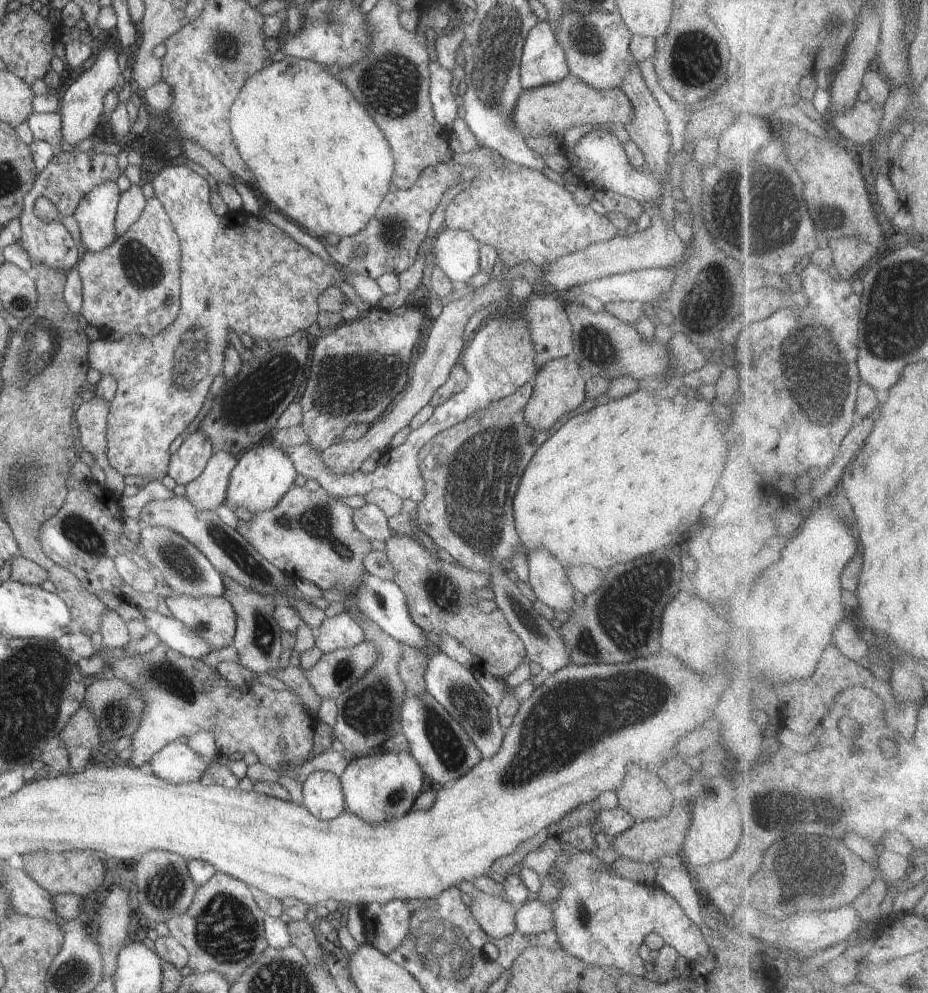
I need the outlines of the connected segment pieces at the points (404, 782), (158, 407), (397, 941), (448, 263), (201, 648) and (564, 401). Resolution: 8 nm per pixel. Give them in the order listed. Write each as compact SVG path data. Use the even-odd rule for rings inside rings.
M382 748L358 756L339 776L346 811L372 824L402 818L412 810L416 797L424 790L424 776L416 759L405 751Z
M170 165L163 168L161 172L154 174L153 177L149 177L152 188L155 192L155 197L164 205L166 212L169 214L170 220L173 222L173 227L179 236L181 246L181 259L180 259L180 284L182 290L180 290L180 314L178 318L170 326L167 326L160 334L151 337L141 337L136 335L126 335L125 337L118 339L117 341L99 339L89 343L89 349L87 352L87 359L92 369L100 372L102 376L110 375L115 378L117 382L117 391L115 397L109 403L109 413L107 416L107 457L112 470L118 472L122 477L125 476L148 476L150 478L157 477L157 480L161 480L166 474L170 478L174 478L177 484L186 486L189 482L192 482L203 470L206 468L207 462L213 452L212 443L209 442L207 436L200 430L196 429L194 432L190 432L186 436L186 439L180 444L180 447L174 454L170 454L170 446L172 442L176 440L177 436L180 436L190 423L198 414L200 414L200 408L204 406L204 400L208 396L208 391L214 378L223 371L223 364L225 361L225 350L230 346L237 344L236 338L242 334L251 336L254 340L264 339L269 341L275 341L278 339L286 338L291 334L298 331L307 331L314 322L318 320L318 314L320 314L318 297L325 292L326 289L334 287L338 282L344 282L347 278L347 274L343 273L342 269L339 269L330 260L330 257L326 261L323 261L322 257L319 257L316 253L310 252L308 248L302 246L299 242L296 242L294 238L286 234L282 229L279 229L273 222L262 220L258 230L253 229L246 224L238 224L234 221L232 213L226 214L226 216L218 216L212 208L210 203L210 187L208 181L200 174L196 173L187 165ZM230 330L234 330L236 338L230 334Z
M402 899L365 906L362 919L366 928L366 944L376 947L388 957L408 936L413 912Z
M446 227L438 231L436 240L433 242L432 252L435 254L436 266L442 269L456 286L465 286L470 278L481 270L479 257L481 245L469 230L456 230Z
M141 610L141 613L149 630L172 650L182 653L185 657L199 660L211 652L204 638L172 615L164 616L150 610Z
M574 357L545 362L533 378L533 393L525 406L525 421L534 430L546 430L566 413L576 410L587 398L587 376Z

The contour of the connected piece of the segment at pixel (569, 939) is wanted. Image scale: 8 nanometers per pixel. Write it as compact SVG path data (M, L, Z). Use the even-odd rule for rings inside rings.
M563 850L557 858L555 867L551 870L551 875L557 876L558 874L564 879L562 880L560 899L551 904L555 924L553 930L557 932L562 948L587 965L603 966L608 969L617 968L625 970L631 975L644 977L648 970L645 968L645 962L638 955L638 948L650 932L659 934L666 945L673 946L679 956L684 956L691 963L716 955L714 944L710 944L710 940L714 940L714 937L703 928L695 925L673 896L656 884L647 885L619 877L596 856L596 852Z

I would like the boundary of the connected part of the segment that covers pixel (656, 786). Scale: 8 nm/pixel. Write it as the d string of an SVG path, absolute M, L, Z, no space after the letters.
M636 765L630 766L622 790L615 793L619 807L631 814L636 822L667 815L674 802L660 779L644 774Z

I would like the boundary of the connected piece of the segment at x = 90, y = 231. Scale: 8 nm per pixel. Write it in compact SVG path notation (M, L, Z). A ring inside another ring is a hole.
M106 181L79 202L73 215L78 221L81 243L87 252L98 253L115 242L115 216L120 195L118 185Z

